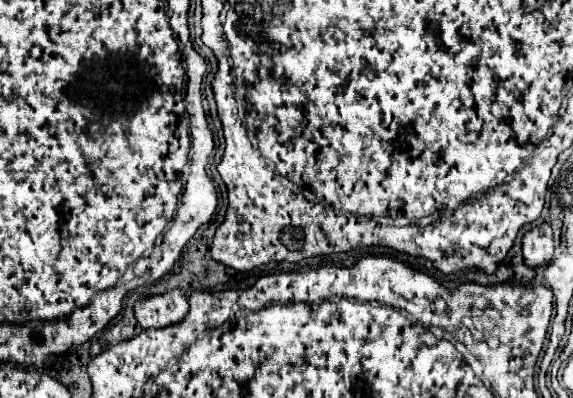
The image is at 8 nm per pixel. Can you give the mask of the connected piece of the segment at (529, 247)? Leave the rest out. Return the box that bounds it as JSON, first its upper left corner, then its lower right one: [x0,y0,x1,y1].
[523,222,553,268]

